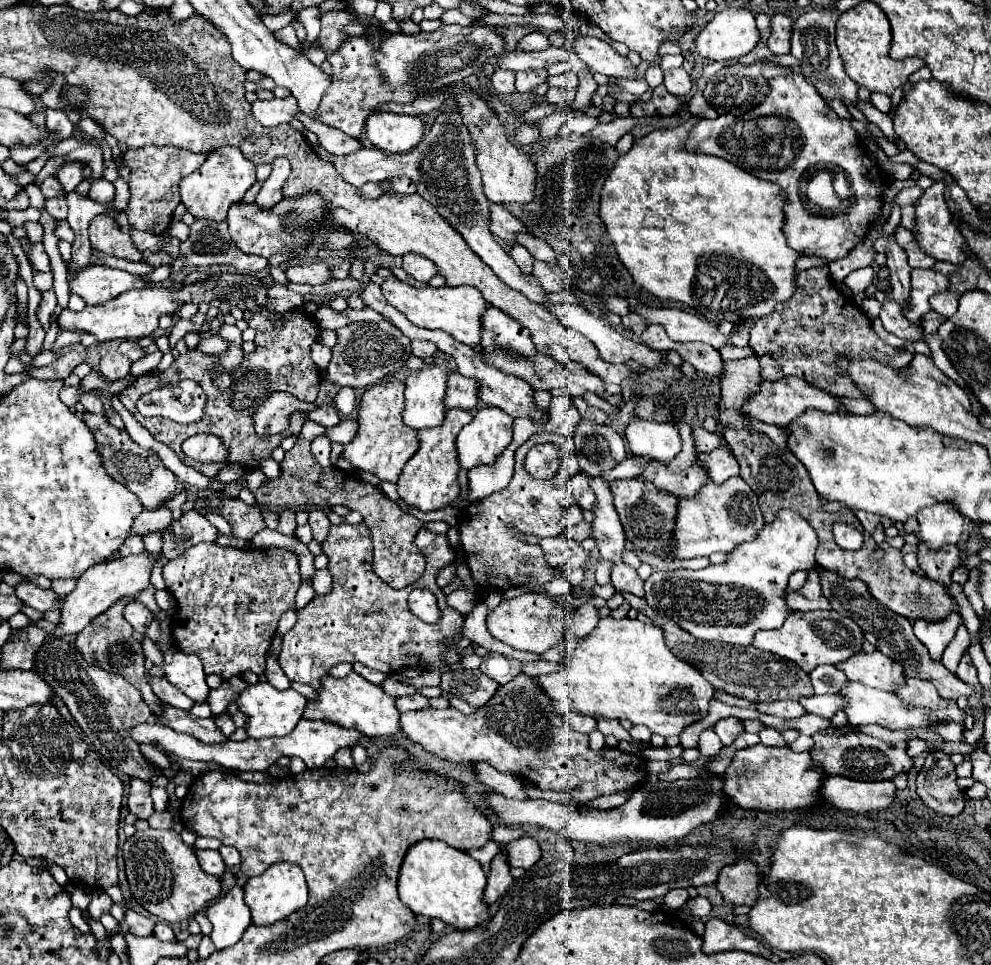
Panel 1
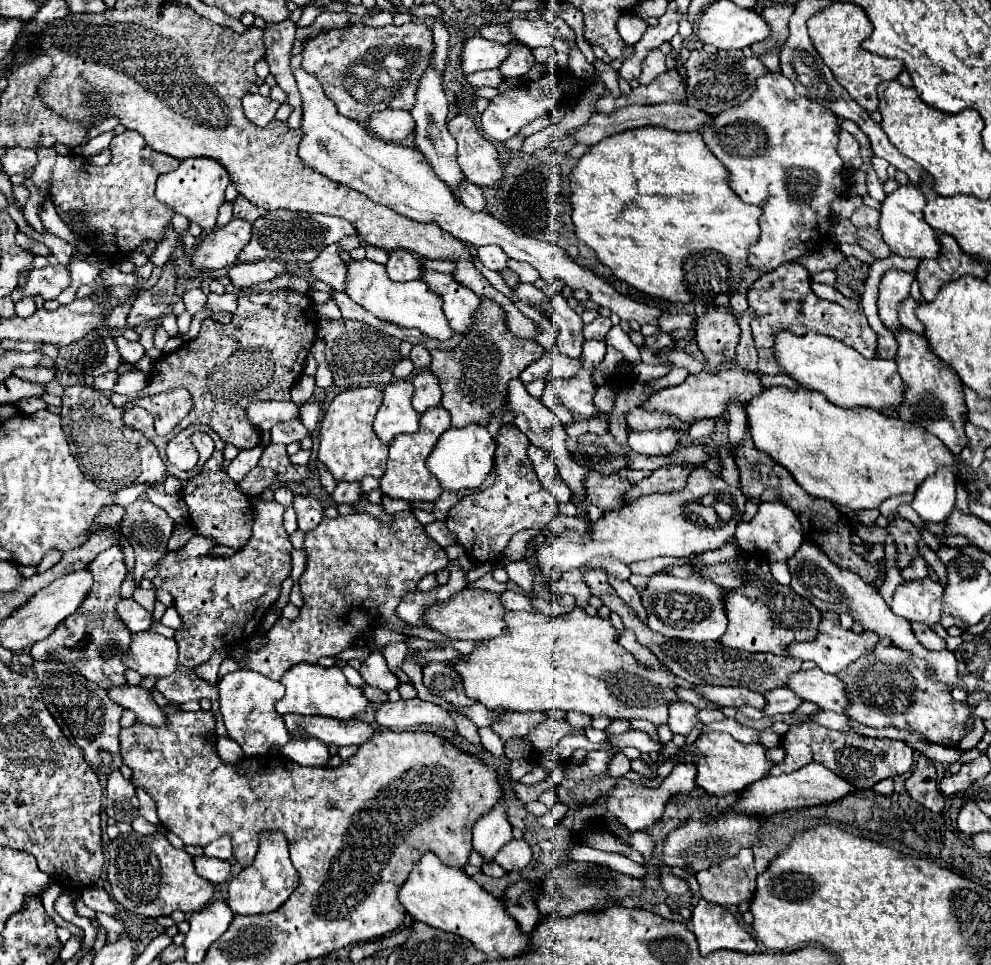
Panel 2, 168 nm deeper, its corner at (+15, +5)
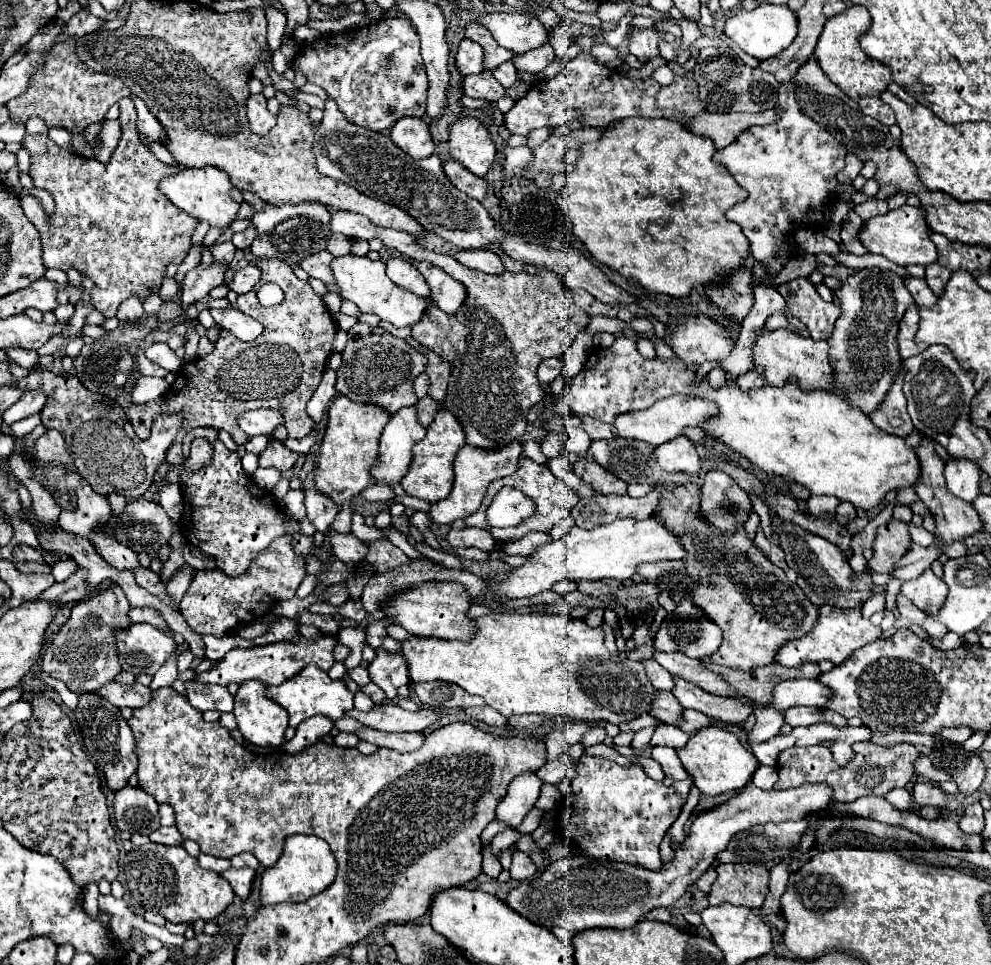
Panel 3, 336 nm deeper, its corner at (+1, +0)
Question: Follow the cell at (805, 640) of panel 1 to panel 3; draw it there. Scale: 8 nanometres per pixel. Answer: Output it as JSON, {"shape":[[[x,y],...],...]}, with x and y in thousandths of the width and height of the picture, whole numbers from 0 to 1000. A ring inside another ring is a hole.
{"shape":[[[662,502],[668,508],[668,518],[662,533],[672,541],[676,549],[688,555],[692,566],[694,595],[706,605],[694,616],[712,632],[712,638],[731,653],[731,665],[716,680],[720,686],[737,692],[761,692],[781,686],[785,674],[799,663],[813,659],[825,640],[825,630],[809,616],[805,605],[795,605],[789,589],[781,587],[769,570],[757,562],[751,549],[741,555],[729,555],[704,535],[706,504],[676,504]]]}

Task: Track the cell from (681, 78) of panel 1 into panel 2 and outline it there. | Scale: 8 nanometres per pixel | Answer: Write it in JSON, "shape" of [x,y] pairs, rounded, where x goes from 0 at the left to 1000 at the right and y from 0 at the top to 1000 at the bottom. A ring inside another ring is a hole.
{"shape":[[[658,51],[654,53],[654,57],[648,63],[648,78],[646,78],[646,86],[654,88],[656,84],[660,84],[664,78],[668,78],[672,74],[670,67],[670,55],[666,51]]]}

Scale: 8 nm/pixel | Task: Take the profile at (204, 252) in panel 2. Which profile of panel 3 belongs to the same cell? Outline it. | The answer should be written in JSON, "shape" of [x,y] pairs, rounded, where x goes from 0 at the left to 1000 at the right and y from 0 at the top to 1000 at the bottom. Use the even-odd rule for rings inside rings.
{"shape":[[[214,272],[212,276],[200,274],[194,278],[186,288],[186,303],[184,303],[184,315],[196,315],[210,307],[210,303],[222,294],[226,294],[226,284],[232,278],[228,272]]]}

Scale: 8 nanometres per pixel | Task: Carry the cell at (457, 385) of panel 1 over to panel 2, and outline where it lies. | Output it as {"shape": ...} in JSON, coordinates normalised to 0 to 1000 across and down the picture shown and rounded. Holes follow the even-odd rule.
{"shape":[[[432,382],[424,384],[418,393],[418,409],[416,409],[416,422],[422,428],[428,428],[434,422],[444,420],[446,407],[444,407],[444,399],[442,399],[442,391],[436,391],[436,387]]]}

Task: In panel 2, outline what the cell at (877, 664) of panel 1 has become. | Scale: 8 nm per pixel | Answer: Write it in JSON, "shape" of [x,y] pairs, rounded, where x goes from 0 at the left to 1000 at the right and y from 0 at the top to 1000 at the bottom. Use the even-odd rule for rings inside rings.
{"shape":[[[829,635],[827,641],[827,652],[823,658],[823,664],[807,664],[807,666],[799,666],[795,670],[795,681],[807,681],[811,685],[823,685],[823,689],[831,695],[831,697],[848,697],[852,695],[860,685],[864,685],[872,675],[878,675],[882,670],[882,666],[886,664],[884,656],[868,656],[864,658],[862,654],[854,654],[848,648],[848,639],[844,635]]]}

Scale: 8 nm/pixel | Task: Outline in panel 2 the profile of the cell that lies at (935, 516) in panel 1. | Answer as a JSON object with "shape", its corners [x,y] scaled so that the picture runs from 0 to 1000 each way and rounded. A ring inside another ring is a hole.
{"shape":[[[945,486],[940,494],[934,494],[924,507],[924,515],[920,519],[922,530],[932,540],[949,542],[963,527],[965,519],[965,492],[959,486]]]}

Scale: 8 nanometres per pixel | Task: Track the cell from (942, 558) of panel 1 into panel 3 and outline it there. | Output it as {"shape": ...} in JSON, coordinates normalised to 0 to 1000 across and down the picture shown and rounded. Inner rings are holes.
{"shape":[[[898,539],[896,543],[890,543],[882,562],[882,578],[878,580],[878,589],[886,595],[900,595],[904,582],[918,570],[918,566],[920,555],[914,541]]]}

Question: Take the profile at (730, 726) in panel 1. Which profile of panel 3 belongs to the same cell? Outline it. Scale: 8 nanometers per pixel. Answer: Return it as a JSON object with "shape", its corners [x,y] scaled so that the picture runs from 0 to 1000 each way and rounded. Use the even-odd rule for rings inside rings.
{"shape":[[[666,717],[664,723],[660,725],[660,736],[656,738],[658,742],[662,742],[664,746],[668,746],[670,750],[686,750],[690,744],[688,744],[688,738],[690,738],[690,732],[682,725],[682,721],[678,717]]]}

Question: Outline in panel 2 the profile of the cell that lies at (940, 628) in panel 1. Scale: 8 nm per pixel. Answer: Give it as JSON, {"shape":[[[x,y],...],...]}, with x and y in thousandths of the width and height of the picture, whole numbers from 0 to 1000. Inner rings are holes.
{"shape":[[[938,598],[912,602],[906,606],[898,629],[904,637],[916,644],[940,650],[951,637],[951,606]]]}

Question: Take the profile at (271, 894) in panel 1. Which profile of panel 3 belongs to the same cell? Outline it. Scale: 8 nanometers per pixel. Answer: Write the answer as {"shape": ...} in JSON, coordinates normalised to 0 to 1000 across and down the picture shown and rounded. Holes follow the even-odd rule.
{"shape":[[[297,864],[287,870],[287,879],[276,897],[268,899],[262,912],[262,937],[283,937],[283,935],[309,935],[313,928],[325,924],[335,916],[339,908],[339,893],[333,885],[333,877],[319,866]]]}

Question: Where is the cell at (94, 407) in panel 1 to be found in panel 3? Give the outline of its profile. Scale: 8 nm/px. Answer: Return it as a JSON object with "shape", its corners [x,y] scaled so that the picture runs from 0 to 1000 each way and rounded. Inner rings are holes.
{"shape":[[[26,404],[24,410],[2,429],[2,435],[4,435],[4,439],[10,441],[16,435],[22,435],[22,433],[26,433],[26,431],[30,431],[34,427],[40,427],[46,417],[48,417],[46,406],[42,406],[42,404]]]}

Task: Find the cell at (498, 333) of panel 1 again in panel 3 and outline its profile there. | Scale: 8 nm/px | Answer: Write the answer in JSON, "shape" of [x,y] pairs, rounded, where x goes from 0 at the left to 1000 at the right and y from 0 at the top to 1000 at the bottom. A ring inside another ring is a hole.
{"shape":[[[416,272],[418,276],[422,276],[424,284],[430,288],[432,296],[434,296],[434,309],[436,313],[446,319],[450,325],[460,325],[462,319],[470,313],[472,303],[470,296],[466,296],[466,292],[454,288],[446,278],[432,274],[432,272]]]}

